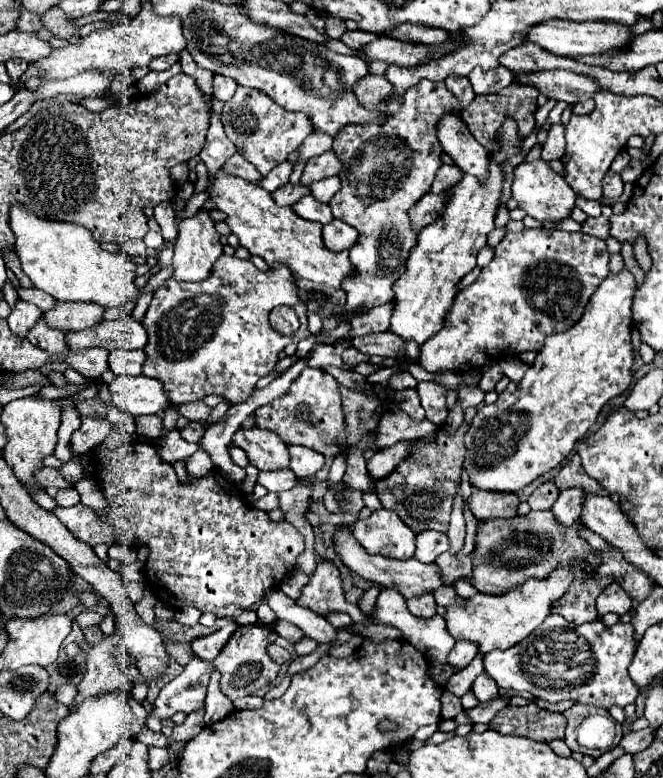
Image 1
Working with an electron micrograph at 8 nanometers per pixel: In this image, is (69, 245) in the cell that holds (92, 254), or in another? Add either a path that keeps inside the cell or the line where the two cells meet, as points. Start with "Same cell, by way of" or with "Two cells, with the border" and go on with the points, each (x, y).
Same cell, by way of (80, 251)

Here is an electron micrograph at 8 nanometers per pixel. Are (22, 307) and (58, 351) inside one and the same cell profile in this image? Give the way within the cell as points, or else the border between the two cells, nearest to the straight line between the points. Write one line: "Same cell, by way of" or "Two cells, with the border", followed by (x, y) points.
Two cells, with the border (27, 339), (30, 330), (37, 324), (37, 321), (39, 321), (39, 319), (43, 317)

